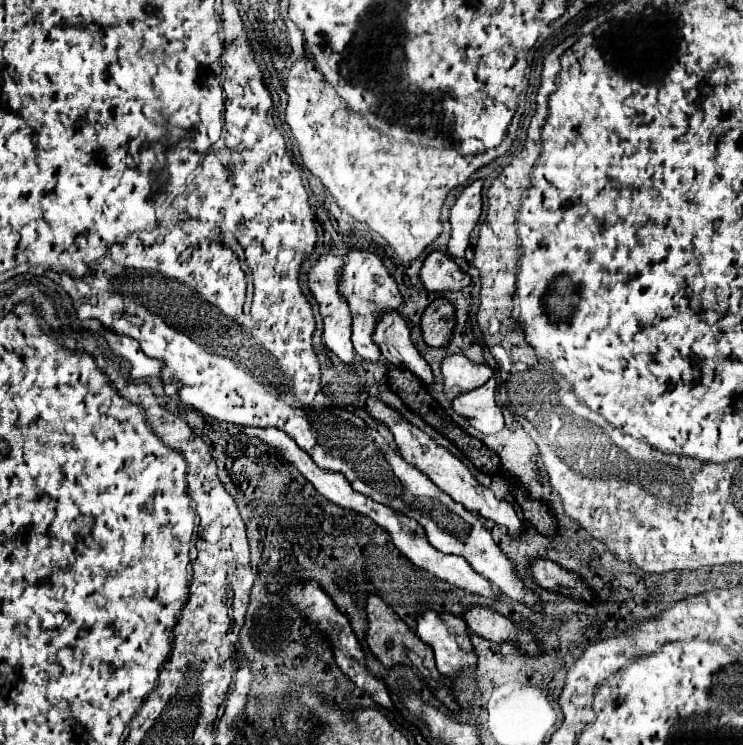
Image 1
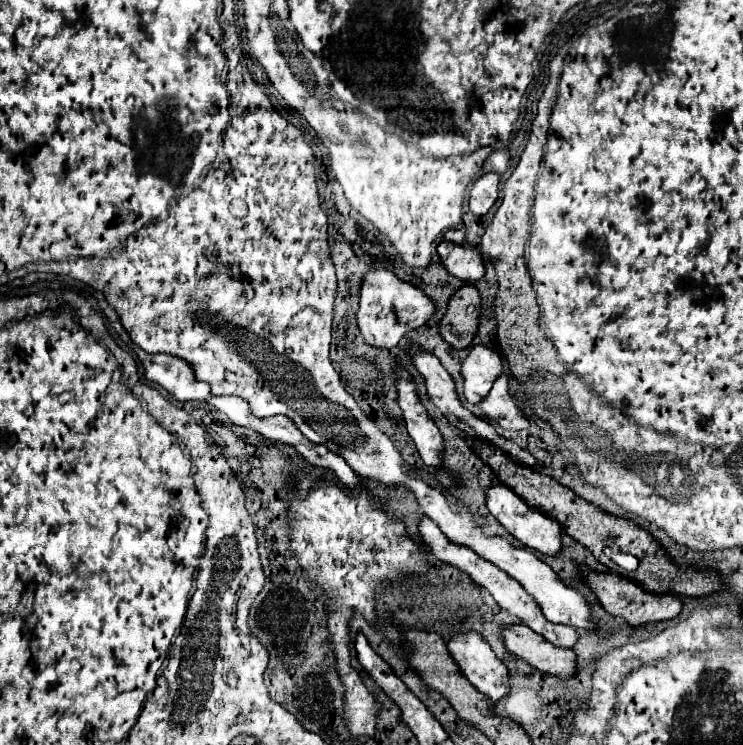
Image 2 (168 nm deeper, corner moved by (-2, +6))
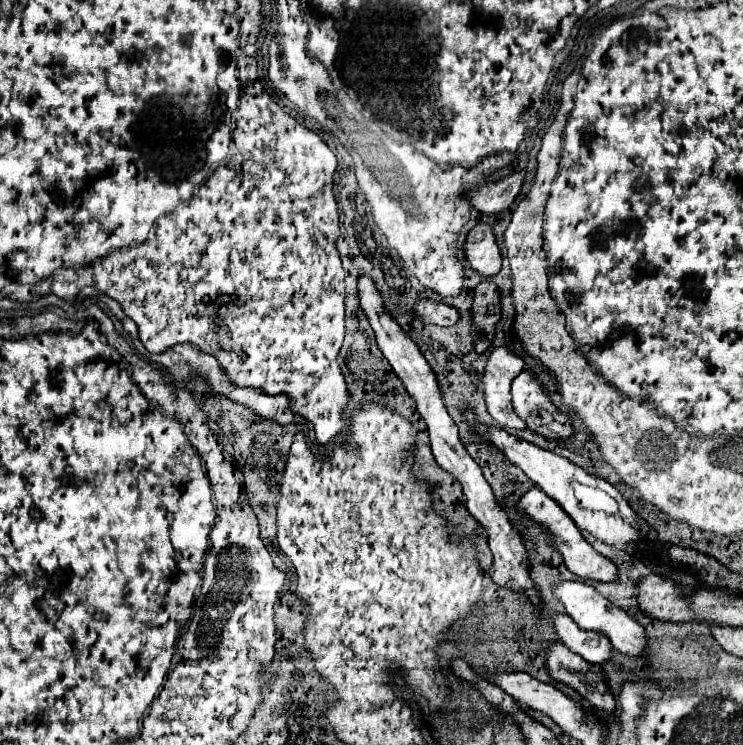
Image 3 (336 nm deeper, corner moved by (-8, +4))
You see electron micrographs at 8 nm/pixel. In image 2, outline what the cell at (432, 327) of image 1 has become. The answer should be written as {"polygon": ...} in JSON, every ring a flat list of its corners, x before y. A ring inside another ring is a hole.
{"polygon":[[462,285,448,301,446,313,440,319,440,335,454,349,464,349,472,343,480,315,480,295,472,285]]}

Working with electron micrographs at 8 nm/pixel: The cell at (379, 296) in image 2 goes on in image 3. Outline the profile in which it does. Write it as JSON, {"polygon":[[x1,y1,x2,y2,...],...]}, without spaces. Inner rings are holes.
{"polygon":[[430,299,418,301,416,315,424,323,434,323,434,325,442,325,442,327,452,327,460,319,460,315,454,307,444,305,444,303,436,303,436,301,430,301]]}

